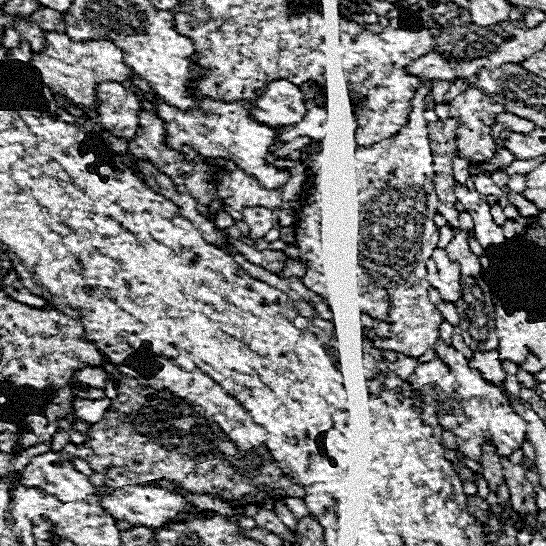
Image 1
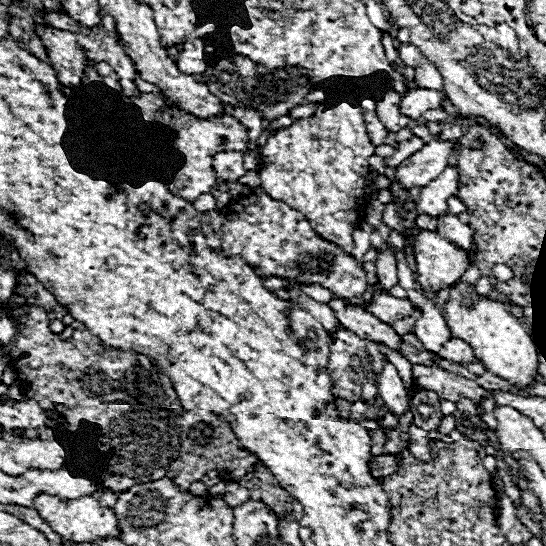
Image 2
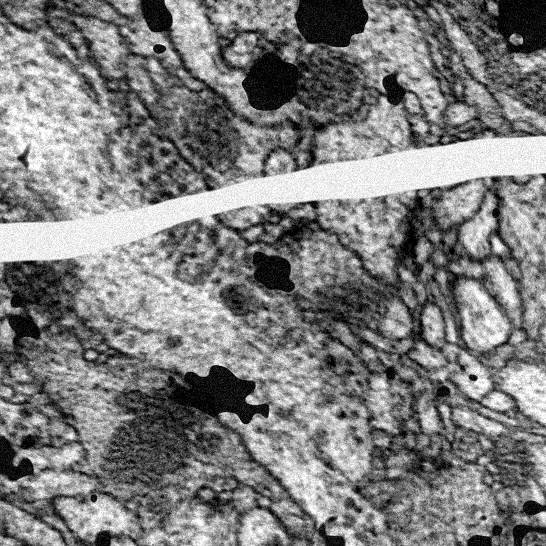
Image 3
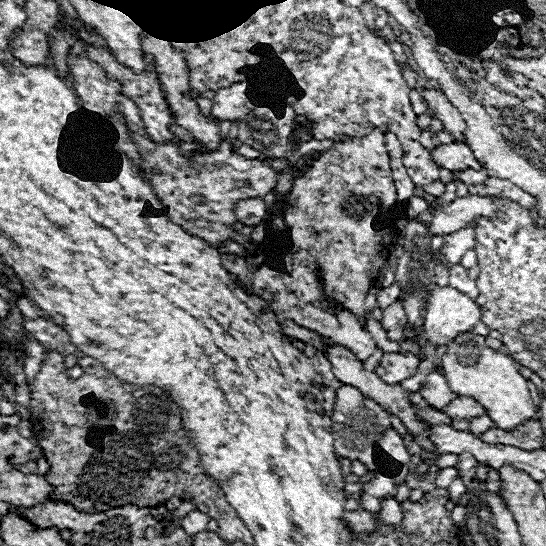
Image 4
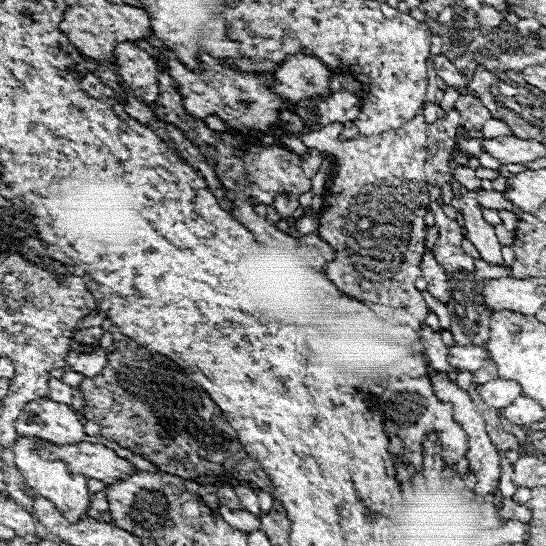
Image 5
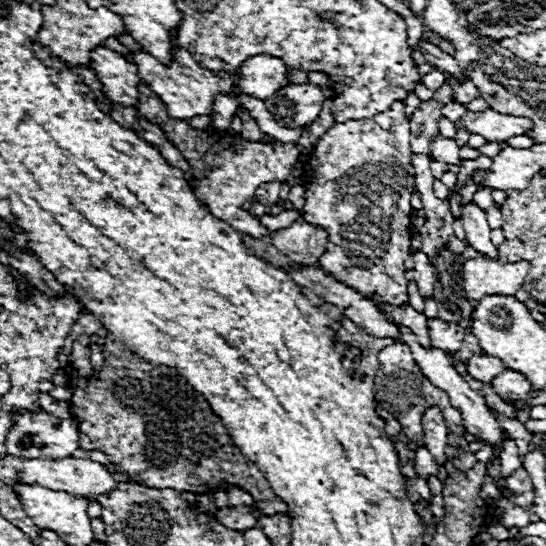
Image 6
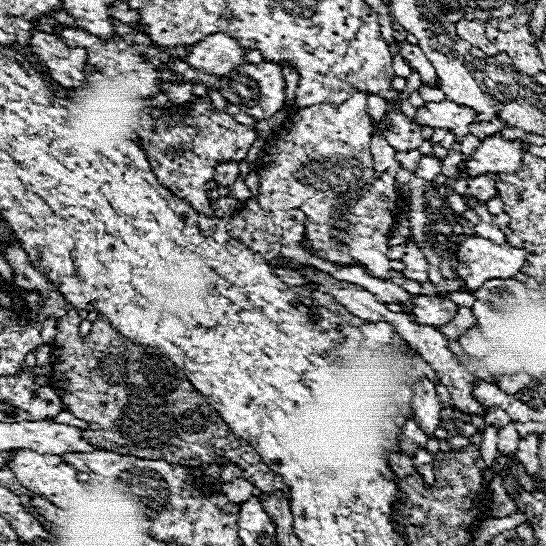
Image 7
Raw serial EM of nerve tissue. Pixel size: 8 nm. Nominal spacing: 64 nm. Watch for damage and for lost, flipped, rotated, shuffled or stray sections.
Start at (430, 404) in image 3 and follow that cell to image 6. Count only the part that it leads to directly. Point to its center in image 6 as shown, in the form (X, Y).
(435, 429)

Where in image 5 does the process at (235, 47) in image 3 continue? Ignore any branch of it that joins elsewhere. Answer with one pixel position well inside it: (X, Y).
(300, 76)

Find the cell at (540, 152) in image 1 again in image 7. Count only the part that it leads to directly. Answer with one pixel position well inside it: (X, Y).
(447, 115)

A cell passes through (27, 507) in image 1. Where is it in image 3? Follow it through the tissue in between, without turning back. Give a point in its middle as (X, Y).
(98, 517)

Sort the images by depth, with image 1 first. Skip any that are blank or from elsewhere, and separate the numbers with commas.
1, 5, 6, 7, 4, 2, 3

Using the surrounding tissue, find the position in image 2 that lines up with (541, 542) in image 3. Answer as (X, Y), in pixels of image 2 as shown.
(536, 515)

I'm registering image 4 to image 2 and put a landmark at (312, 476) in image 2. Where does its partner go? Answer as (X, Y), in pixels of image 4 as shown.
(271, 515)

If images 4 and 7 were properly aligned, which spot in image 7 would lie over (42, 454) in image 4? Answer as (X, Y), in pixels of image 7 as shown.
(59, 402)

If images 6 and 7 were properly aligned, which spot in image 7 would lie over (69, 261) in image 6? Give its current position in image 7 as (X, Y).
(42, 241)

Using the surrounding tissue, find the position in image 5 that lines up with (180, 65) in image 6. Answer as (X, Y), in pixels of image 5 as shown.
(197, 60)

